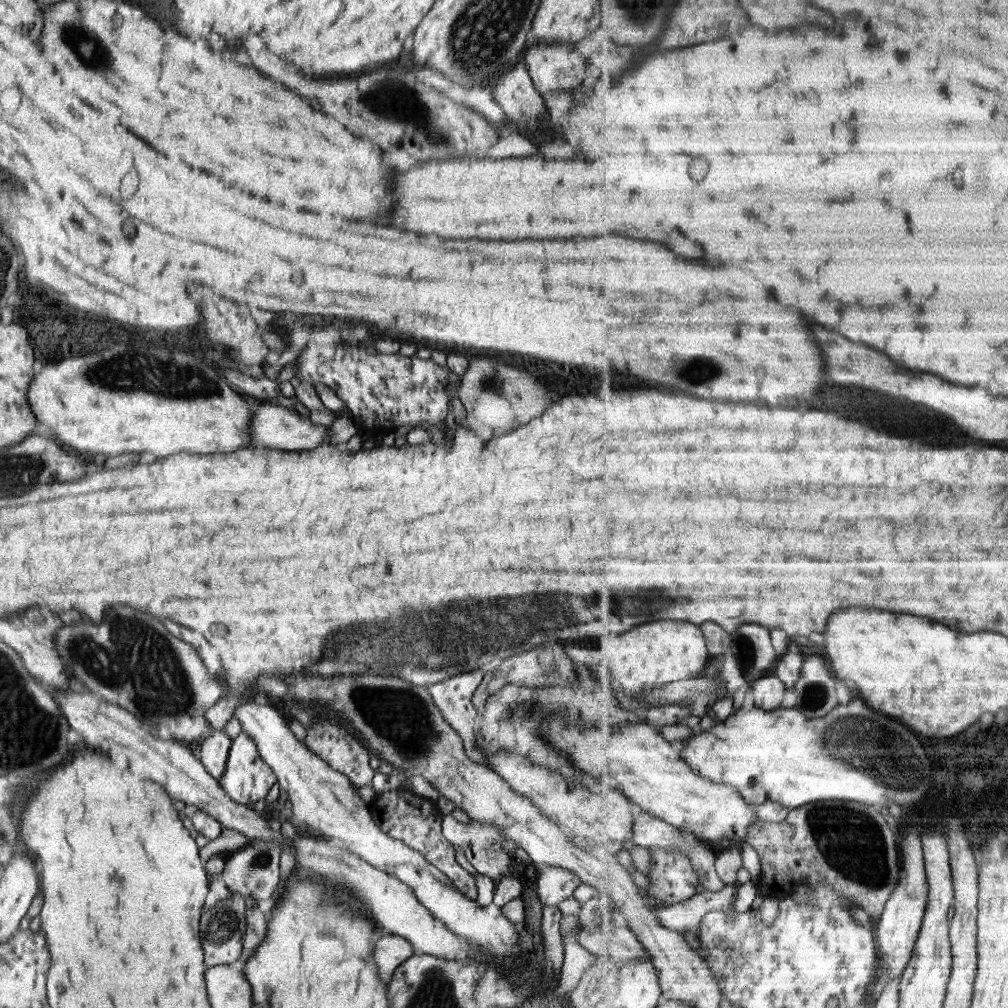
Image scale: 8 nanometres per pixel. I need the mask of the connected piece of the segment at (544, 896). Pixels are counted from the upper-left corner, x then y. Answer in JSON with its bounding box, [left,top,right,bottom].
[537,865,583,906]

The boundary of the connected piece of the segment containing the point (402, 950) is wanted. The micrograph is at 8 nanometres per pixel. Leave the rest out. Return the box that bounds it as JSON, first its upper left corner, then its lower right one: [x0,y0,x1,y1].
[374,935,416,984]

